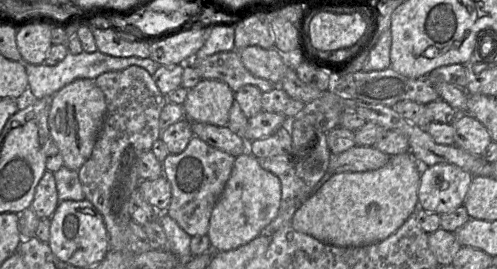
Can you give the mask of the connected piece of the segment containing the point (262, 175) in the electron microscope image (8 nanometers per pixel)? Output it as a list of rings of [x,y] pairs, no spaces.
[[[249,151],[235,159],[231,175],[213,208],[208,237],[214,252],[236,249],[258,237],[278,215],[281,201],[281,182],[273,173],[263,169]]]

